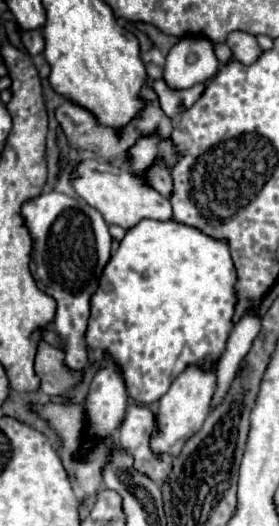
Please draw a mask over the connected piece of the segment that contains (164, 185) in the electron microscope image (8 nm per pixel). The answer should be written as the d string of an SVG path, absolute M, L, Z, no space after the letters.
M158 163L158 165L154 165L152 169L148 169L148 171L146 171L146 179L148 179L148 183L152 183L152 187L154 187L160 195L164 195L166 199L172 195L172 175L170 175L170 171L166 169L164 163Z

